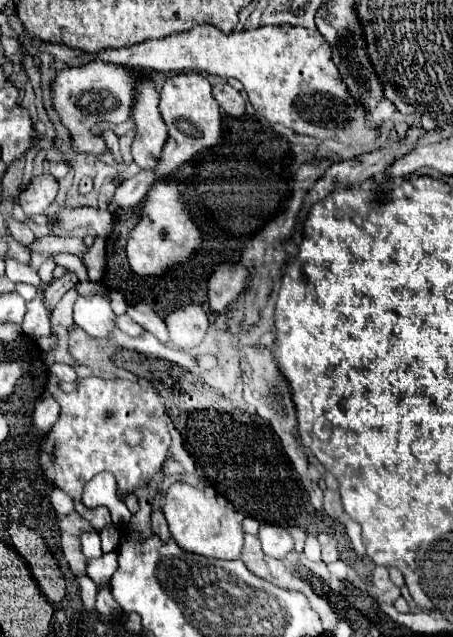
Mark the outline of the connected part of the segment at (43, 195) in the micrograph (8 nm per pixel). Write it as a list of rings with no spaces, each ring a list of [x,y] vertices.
[[[41,174],[29,180],[29,184],[19,194],[19,206],[25,214],[43,214],[57,196],[59,184],[51,174]]]

